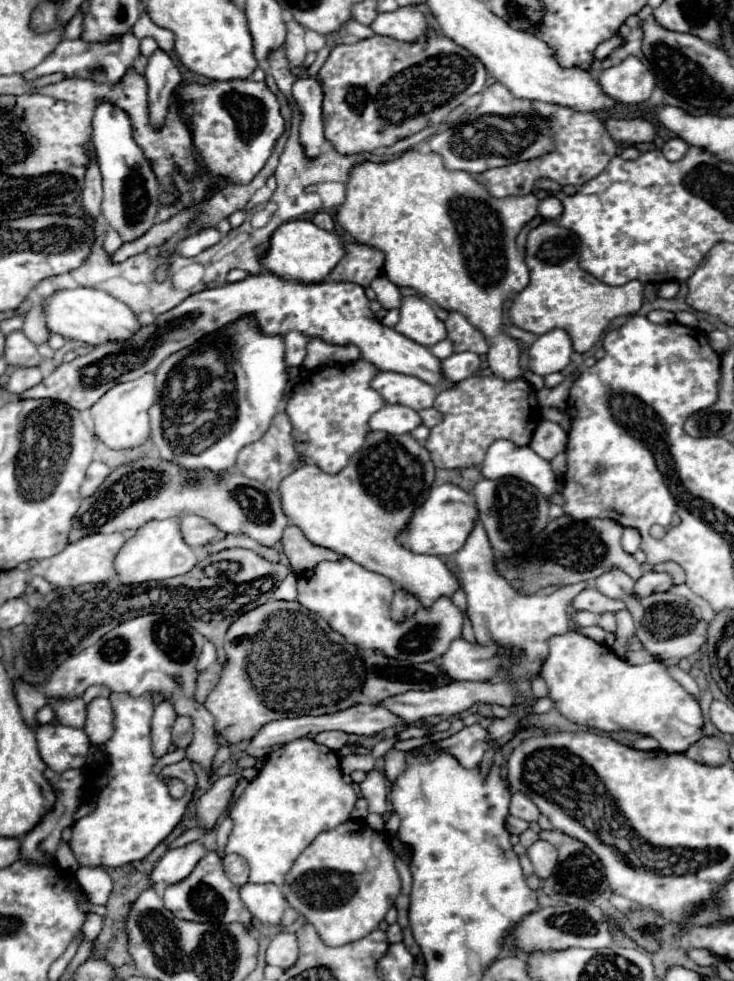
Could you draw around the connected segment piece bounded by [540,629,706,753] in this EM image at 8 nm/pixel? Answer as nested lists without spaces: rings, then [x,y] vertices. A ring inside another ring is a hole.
[[[570,629],[564,635],[556,635],[548,639],[548,659],[540,671],[540,677],[544,677],[546,687],[548,687],[548,697],[554,701],[554,707],[564,715],[566,719],[584,725],[584,727],[594,727],[600,731],[630,731],[638,735],[648,735],[654,737],[660,743],[660,749],[664,753],[684,753],[690,745],[696,741],[704,739],[704,717],[700,703],[676,681],[666,677],[666,701],[662,699],[662,705],[658,701],[658,707],[646,707],[646,709],[612,709],[612,649],[606,647],[604,643],[598,643],[574,629]]]

